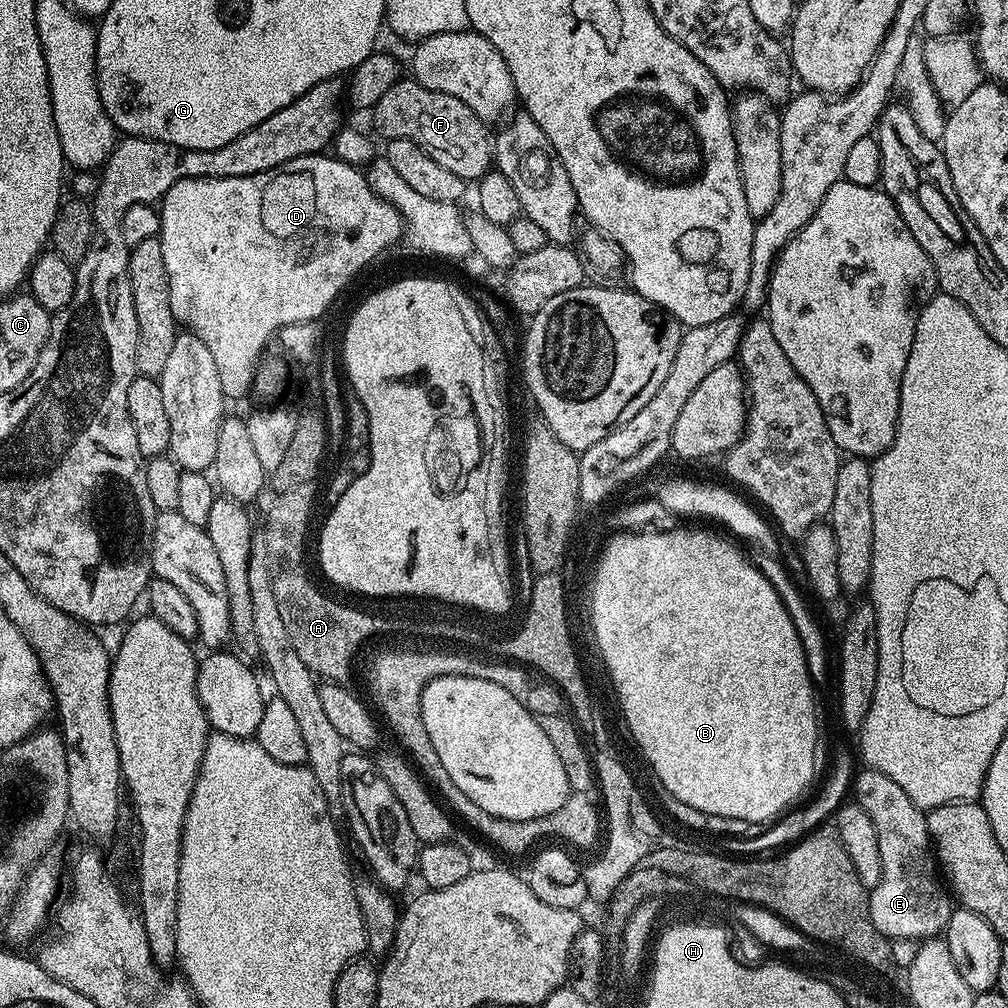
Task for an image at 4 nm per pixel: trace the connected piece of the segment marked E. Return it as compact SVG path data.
M867 766L861 767L855 773L856 796L855 803L862 806L862 810L874 822L876 827L876 841L878 854L882 862L882 874L878 886L871 889L868 905L870 918L882 936L894 940L915 940L923 942L929 938L936 938L947 929L954 911L954 900L938 871L938 861L934 855L932 836L928 832L928 817L910 798L906 798L906 790L894 782L894 778L886 778L878 770Z

